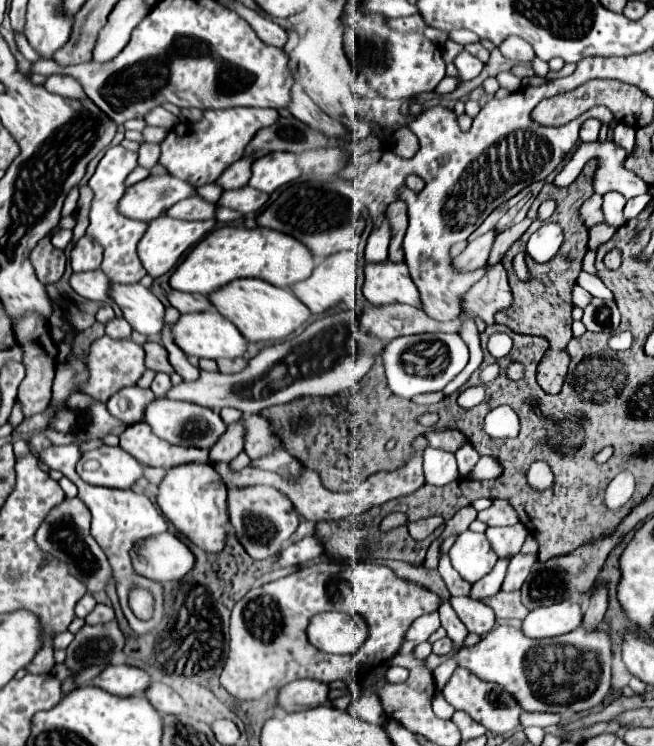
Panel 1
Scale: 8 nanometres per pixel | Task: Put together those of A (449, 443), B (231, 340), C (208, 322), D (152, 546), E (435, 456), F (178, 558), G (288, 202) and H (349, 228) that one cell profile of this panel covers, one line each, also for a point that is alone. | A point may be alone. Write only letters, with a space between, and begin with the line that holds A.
A
B C
D F
E
G H

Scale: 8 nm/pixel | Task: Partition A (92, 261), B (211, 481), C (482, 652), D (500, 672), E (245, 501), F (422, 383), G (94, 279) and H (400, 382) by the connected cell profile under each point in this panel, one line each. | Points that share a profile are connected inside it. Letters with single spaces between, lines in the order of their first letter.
A
B
C D
E
F H
G

